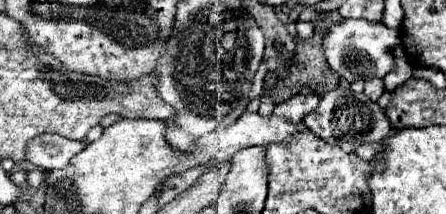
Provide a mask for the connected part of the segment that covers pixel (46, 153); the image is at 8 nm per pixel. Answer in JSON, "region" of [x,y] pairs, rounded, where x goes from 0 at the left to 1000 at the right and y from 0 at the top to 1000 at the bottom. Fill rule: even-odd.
{"region":[[[92,626],[65,664],[56,692],[56,729],[70,766],[96,794],[128,794],[146,785],[155,748],[191,692],[186,664],[168,664],[128,626]]]}

